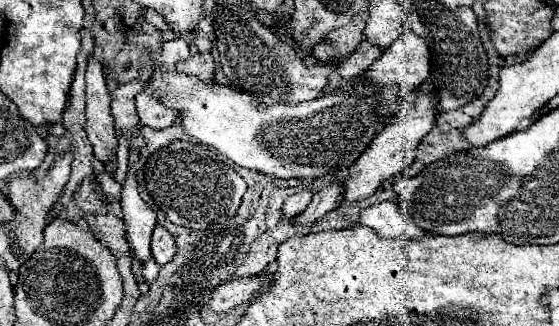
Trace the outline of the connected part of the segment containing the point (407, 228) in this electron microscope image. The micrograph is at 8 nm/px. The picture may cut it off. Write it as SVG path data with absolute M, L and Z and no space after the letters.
M383 201L383 203L361 209L357 223L377 231L377 235L381 237L407 237L407 239L413 237L415 239L425 235L425 231L419 229L413 223L413 219L403 215L399 211L399 205L393 201Z

